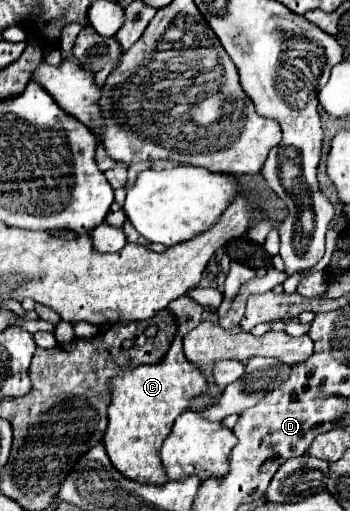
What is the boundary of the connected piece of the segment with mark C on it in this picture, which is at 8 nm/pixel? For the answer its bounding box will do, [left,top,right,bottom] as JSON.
[104,295,206,483]

